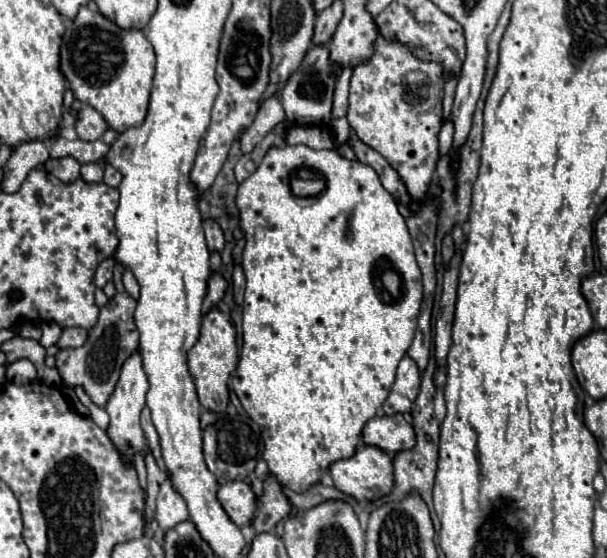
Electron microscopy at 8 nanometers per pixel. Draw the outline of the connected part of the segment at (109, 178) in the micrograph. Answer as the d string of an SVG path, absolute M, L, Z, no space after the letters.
M108 163L108 165L106 165L106 169L104 169L104 183L106 183L106 185L110 185L110 187L118 187L118 185L120 185L120 181L122 181L120 171Z

